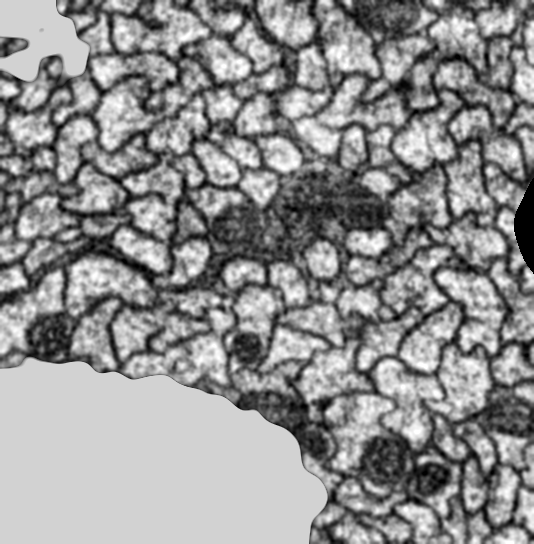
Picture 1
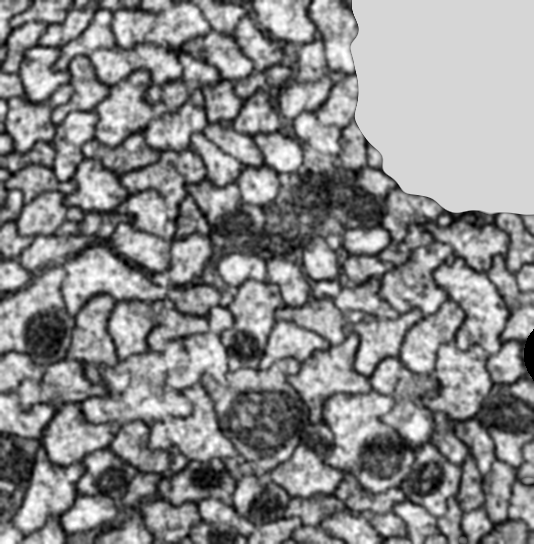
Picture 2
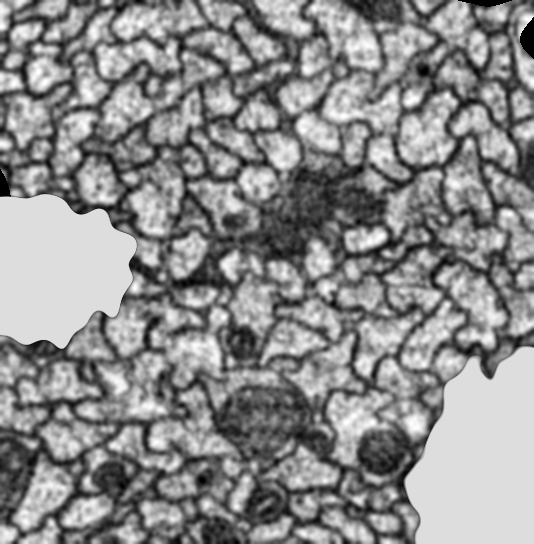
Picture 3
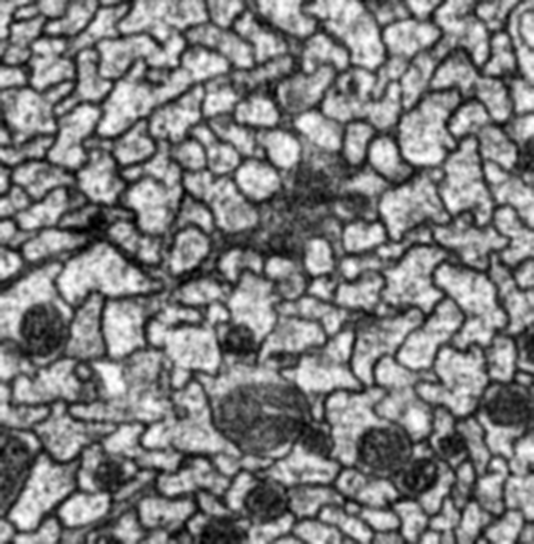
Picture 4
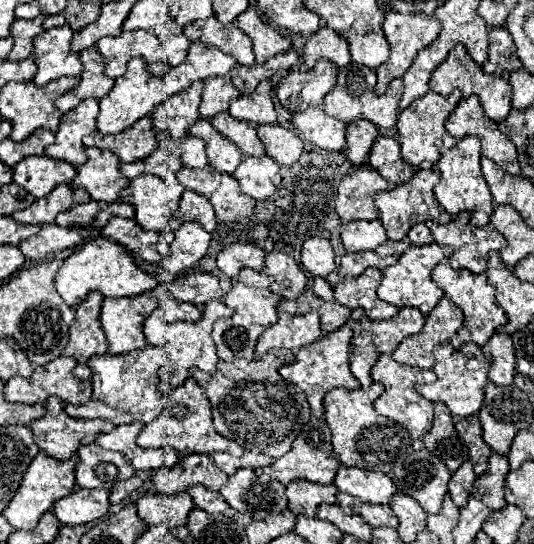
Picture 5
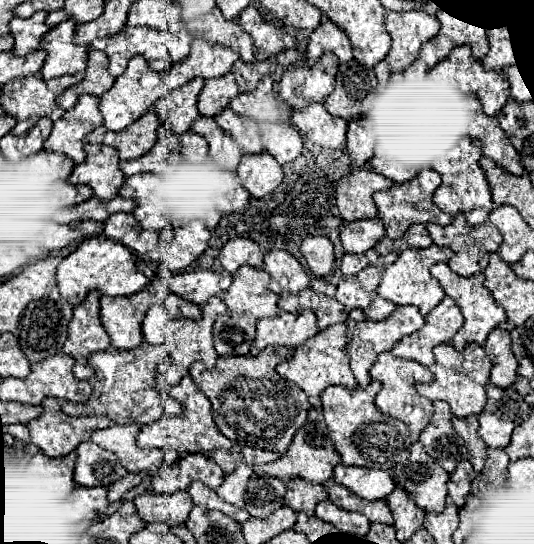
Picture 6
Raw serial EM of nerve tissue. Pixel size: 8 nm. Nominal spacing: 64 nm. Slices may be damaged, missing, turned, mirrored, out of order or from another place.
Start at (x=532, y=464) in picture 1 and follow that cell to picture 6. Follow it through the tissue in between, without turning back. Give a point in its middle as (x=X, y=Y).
(x=532, y=439)

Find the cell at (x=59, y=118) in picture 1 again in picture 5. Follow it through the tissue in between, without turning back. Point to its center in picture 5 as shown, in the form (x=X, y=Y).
(x=94, y=84)

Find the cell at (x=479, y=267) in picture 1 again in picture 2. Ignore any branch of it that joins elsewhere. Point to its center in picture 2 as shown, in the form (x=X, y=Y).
(x=478, y=245)

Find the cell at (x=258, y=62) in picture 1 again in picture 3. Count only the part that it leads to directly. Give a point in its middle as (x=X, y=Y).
(x=264, y=47)

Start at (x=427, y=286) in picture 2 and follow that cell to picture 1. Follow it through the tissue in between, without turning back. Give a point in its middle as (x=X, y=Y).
(x=413, y=285)

